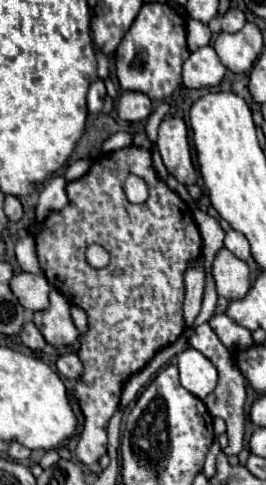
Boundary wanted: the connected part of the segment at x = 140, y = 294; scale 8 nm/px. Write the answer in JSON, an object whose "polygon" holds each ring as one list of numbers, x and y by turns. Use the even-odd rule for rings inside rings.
{"polygon":[[134,145,96,159,96,163,92,163,90,171,84,177,68,183,66,193,68,205,46,219,42,233,36,237,36,249,46,279,56,285,56,289,62,291,62,295,72,305,78,305,88,313,88,333,80,335,78,351,78,357,84,363,84,375,76,381,74,387,74,395,80,403,86,421,74,453,78,463,94,465,106,453,106,427,120,403,120,385,132,373,144,369,158,351,172,345,184,331,184,273,192,265,192,261,200,257,202,237,190,207,174,191,170,191,164,181,156,177,150,151,138,149],[130,173,140,175,150,187,150,197,142,205,132,205,124,195,122,185],[92,243,98,243,108,249,108,267,92,269,86,263,84,253]]}

